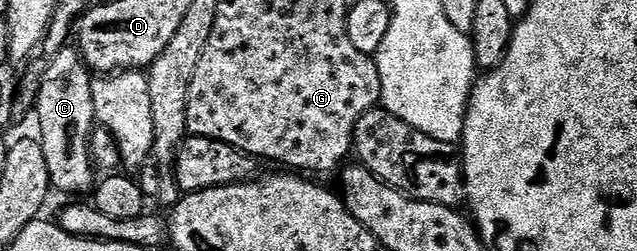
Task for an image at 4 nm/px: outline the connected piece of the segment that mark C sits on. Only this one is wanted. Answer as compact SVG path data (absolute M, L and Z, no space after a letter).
M69 44L63 46L57 54L51 55L47 59L48 67L45 68L44 74L42 73L42 77L40 78L40 92L36 95L36 104L34 107L34 114L37 114L40 117L40 134L38 133L38 141L40 143L40 147L42 148L42 156L46 156L46 168L47 174L50 176L50 180L52 181L51 189L53 191L60 191L64 194L76 194L72 196L80 196L80 194L86 190L91 191L94 186L94 181L92 182L92 126L94 127L94 123L96 122L96 113L94 112L94 96L92 95L92 87L90 85L90 71L87 66L84 65L83 58L80 57L80 51L77 49L75 45Z

